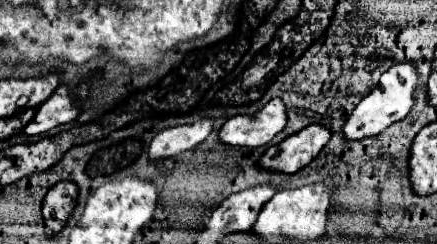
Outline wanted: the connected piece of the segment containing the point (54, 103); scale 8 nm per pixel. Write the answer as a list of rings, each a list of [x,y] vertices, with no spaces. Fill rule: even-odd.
[[[59,86],[39,108],[37,116],[23,128],[25,136],[37,136],[43,132],[53,130],[59,124],[67,124],[75,120],[79,114],[79,108],[73,104],[73,98],[69,94],[67,86]]]

